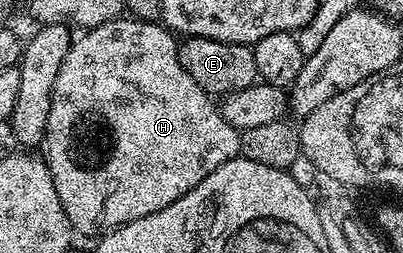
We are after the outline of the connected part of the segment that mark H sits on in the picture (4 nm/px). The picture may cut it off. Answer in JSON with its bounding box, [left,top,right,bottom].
[44,17,240,237]

